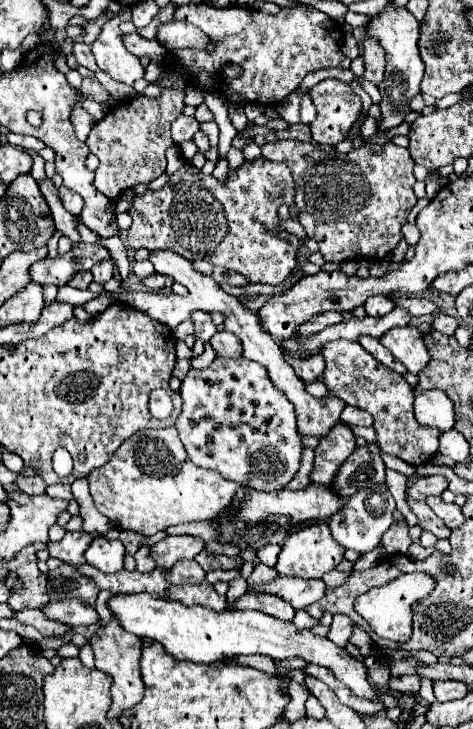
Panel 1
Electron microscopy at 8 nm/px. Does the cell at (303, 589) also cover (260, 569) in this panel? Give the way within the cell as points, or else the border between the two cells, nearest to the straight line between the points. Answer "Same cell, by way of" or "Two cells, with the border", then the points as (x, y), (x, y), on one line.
Two cells, with the border (252, 591), (255, 585), (268, 583), (269, 581), (275, 580), (279, 575)

